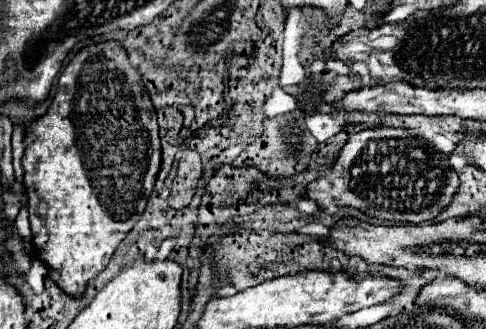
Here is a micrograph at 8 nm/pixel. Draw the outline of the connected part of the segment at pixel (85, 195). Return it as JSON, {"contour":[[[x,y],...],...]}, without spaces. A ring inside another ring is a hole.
{"contour":[[[87,40],[87,44],[65,66],[49,110],[35,118],[27,126],[27,132],[33,136],[33,142],[25,146],[21,164],[25,170],[23,186],[29,198],[33,246],[49,270],[59,274],[51,278],[63,288],[63,292],[81,296],[85,284],[107,266],[119,242],[137,224],[145,210],[161,166],[157,114],[151,96],[143,86],[143,78],[139,70],[131,66],[125,48],[117,40]]]}

